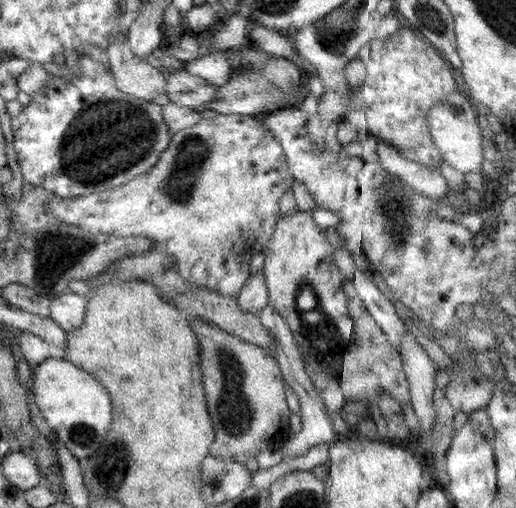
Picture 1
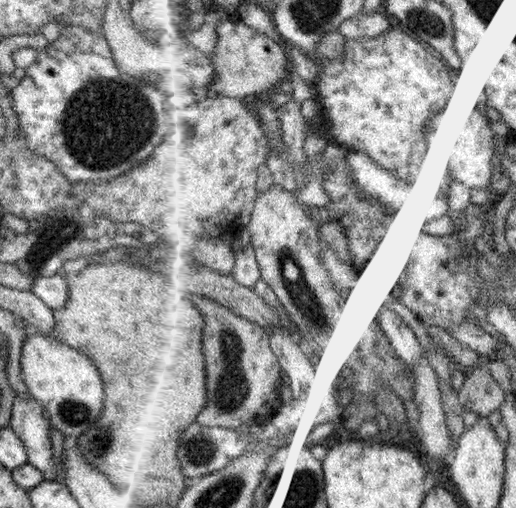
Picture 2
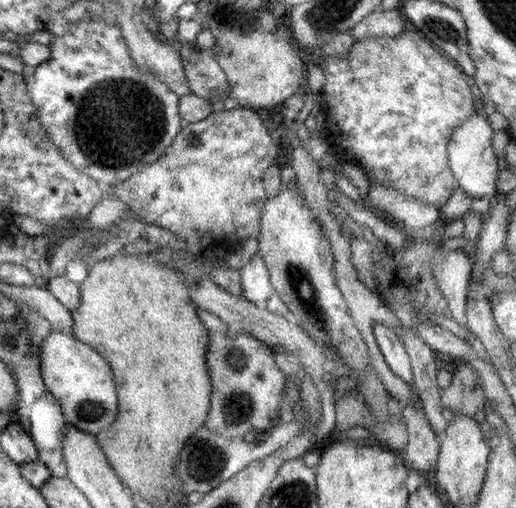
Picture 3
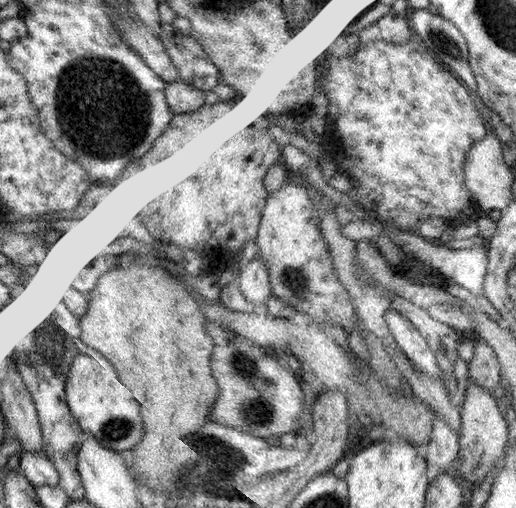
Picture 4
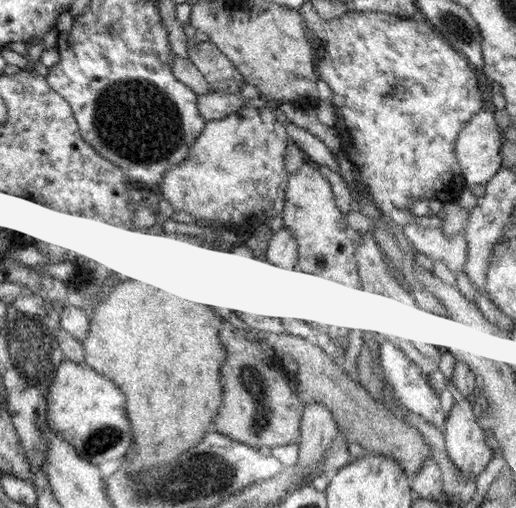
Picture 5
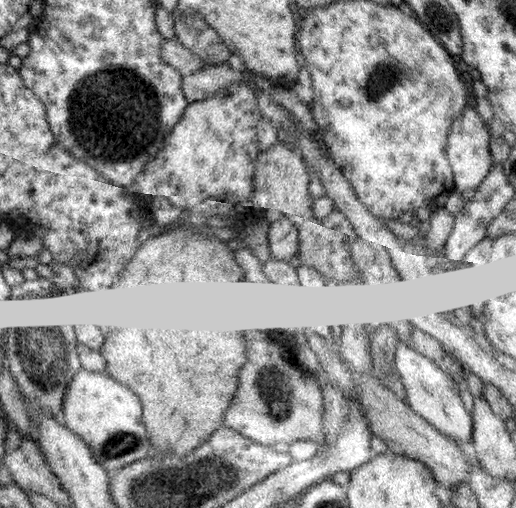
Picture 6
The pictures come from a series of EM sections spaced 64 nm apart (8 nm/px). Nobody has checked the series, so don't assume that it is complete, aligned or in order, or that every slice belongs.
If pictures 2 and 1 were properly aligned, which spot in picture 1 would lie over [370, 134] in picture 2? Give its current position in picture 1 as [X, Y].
[391, 129]

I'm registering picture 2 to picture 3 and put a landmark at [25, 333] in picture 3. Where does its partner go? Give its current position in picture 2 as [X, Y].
[11, 336]

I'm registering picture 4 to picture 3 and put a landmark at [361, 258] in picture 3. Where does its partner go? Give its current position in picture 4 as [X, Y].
[364, 253]

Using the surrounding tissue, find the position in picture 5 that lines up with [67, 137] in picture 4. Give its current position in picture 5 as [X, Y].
[102, 144]

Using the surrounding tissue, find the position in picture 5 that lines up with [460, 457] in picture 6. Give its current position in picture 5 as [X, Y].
[431, 446]

